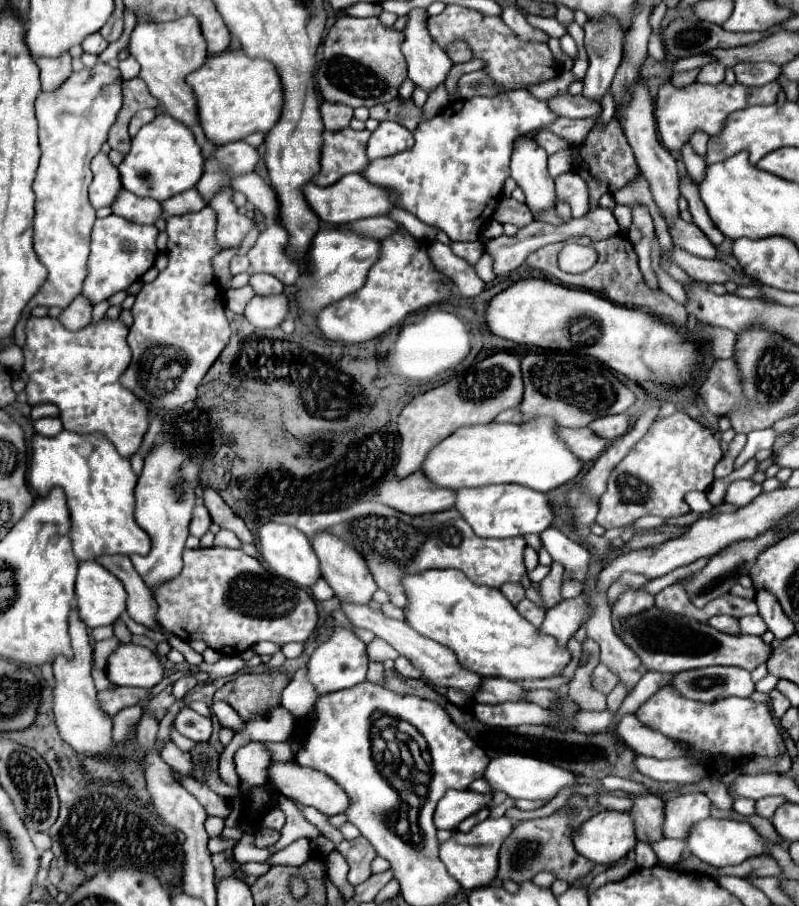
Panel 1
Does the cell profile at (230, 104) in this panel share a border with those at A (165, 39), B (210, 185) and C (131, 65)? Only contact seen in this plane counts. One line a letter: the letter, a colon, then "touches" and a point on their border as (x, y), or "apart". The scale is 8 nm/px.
A: touches (195, 103)
B: touches (232, 141)
C: apart

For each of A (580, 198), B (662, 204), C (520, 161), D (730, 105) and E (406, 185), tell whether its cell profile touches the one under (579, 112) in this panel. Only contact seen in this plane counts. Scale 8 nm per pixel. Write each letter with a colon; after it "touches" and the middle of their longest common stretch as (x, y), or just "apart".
A: apart
B: apart
C: apart
D: apart
E: touches (550, 109)

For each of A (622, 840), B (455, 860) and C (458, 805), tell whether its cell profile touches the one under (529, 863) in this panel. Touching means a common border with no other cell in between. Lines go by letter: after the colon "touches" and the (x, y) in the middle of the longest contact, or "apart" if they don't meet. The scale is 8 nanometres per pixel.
A: touches (578, 851)
B: touches (499, 850)
C: apart

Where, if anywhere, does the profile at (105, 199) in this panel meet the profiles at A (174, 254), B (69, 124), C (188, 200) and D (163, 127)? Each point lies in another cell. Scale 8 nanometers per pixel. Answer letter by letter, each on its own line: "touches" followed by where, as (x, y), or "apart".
A: apart
B: touches (91, 180)
C: apart
D: touches (120, 177)

